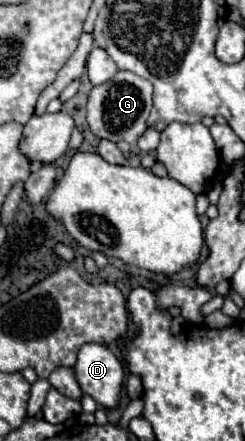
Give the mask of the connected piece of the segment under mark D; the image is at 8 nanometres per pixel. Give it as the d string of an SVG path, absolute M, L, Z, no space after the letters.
M95 342L83 344L73 370L83 394L89 394L105 408L117 406L123 384L123 366L107 346Z

